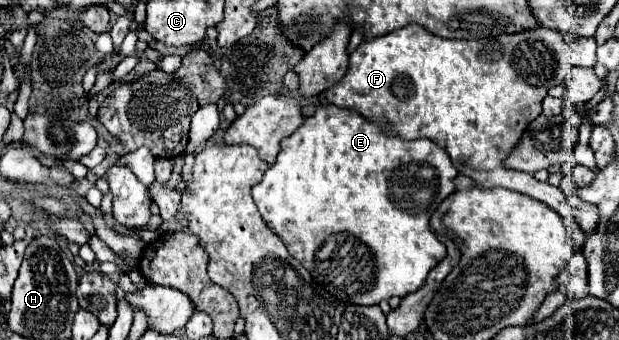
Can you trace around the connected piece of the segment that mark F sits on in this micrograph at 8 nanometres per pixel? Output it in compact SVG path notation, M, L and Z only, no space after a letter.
M405 25L403 29L391 31L387 35L363 41L349 59L349 69L345 77L325 91L325 99L333 105L355 109L369 119L385 119L393 123L393 131L405 139L427 137L445 149L461 175L471 177L481 187L505 187L511 191L525 193L551 209L561 217L574 217L586 236L599 227L599 209L579 197L569 197L561 187L549 183L539 183L533 175L521 171L509 171L503 167L503 159L517 145L521 133L541 113L541 99L547 89L567 79L571 69L569 45L563 35L551 29L523 31L515 35L501 35L497 43L491 39L455 41L443 39L421 25Z

